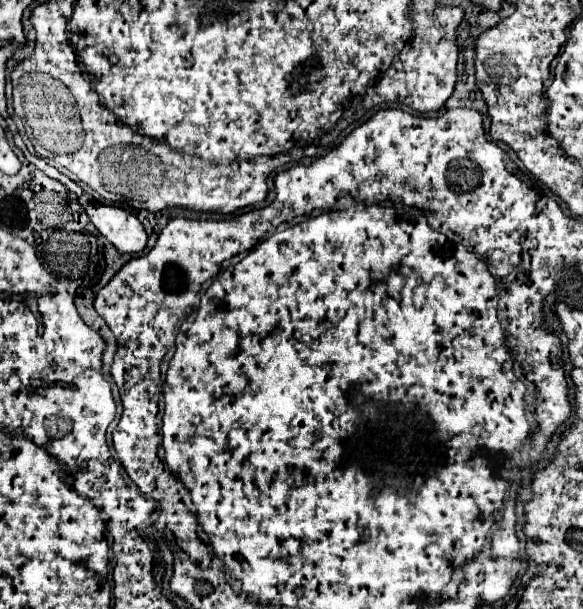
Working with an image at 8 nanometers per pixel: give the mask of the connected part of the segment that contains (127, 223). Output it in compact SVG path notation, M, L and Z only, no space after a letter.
M40 162L38 168L40 168L46 176L62 182L68 190L72 190L72 192L76 192L76 194L80 196L80 204L82 204L82 208L86 210L86 214L90 216L92 224L94 224L94 226L98 228L98 232L100 232L110 244L114 244L120 252L138 254L138 252L142 252L142 250L146 248L146 240L148 240L146 230L144 230L142 222L140 222L134 214L130 214L130 212L126 212L126 210L122 210L122 208L116 208L116 206L108 206L108 204L96 202L96 200L94 200L90 194L86 194L74 180L70 180L68 176L64 176L62 172L58 172L56 168L54 168L54 172L52 172L52 166L50 166L50 164Z

